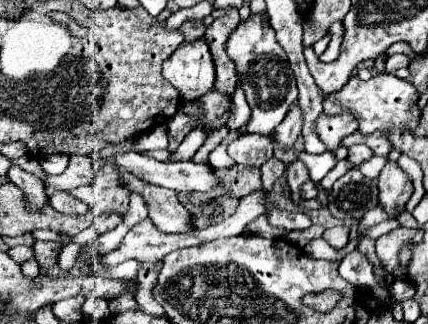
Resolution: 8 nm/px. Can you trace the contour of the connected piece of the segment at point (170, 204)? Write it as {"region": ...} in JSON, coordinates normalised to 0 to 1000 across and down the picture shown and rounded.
{"region":[[[280,522],[285,540],[285,571],[294,571],[308,596],[336,602],[346,627],[346,664],[360,682],[360,694],[379,719],[439,719],[453,713],[453,682],[449,657],[416,620],[402,583],[383,583],[355,565],[336,565],[318,552],[313,540],[294,534]]]}

